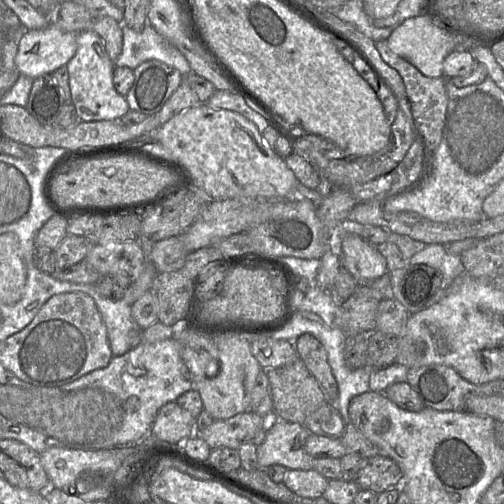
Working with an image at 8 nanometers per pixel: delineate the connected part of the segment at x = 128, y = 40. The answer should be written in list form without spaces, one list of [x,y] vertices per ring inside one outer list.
[[[146,18],[143,30],[136,32],[123,25],[123,46],[115,66],[125,66],[134,70],[148,60],[158,60],[177,70],[183,75],[191,74],[191,67],[183,54],[151,26]]]

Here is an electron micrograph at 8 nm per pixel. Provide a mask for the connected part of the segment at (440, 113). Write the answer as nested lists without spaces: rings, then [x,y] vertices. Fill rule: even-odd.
[[[387,40],[376,42],[376,47],[383,60],[401,75],[408,99],[411,104],[412,116],[418,135],[424,144],[426,163],[427,157],[432,155],[438,148],[446,120],[446,112],[448,107],[448,96],[446,92],[446,80],[450,78],[427,77],[421,73],[414,65],[404,58],[393,53],[387,43]]]

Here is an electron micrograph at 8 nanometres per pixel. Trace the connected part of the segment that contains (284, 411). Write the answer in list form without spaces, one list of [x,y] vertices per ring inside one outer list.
[[[300,357],[282,367],[268,369],[267,376],[278,420],[304,424],[306,418],[327,401]]]

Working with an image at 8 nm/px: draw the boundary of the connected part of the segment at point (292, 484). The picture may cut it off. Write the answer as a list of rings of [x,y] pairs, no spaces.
[[[288,469],[283,483],[296,495],[303,498],[315,499],[323,496],[328,479],[315,469]]]

